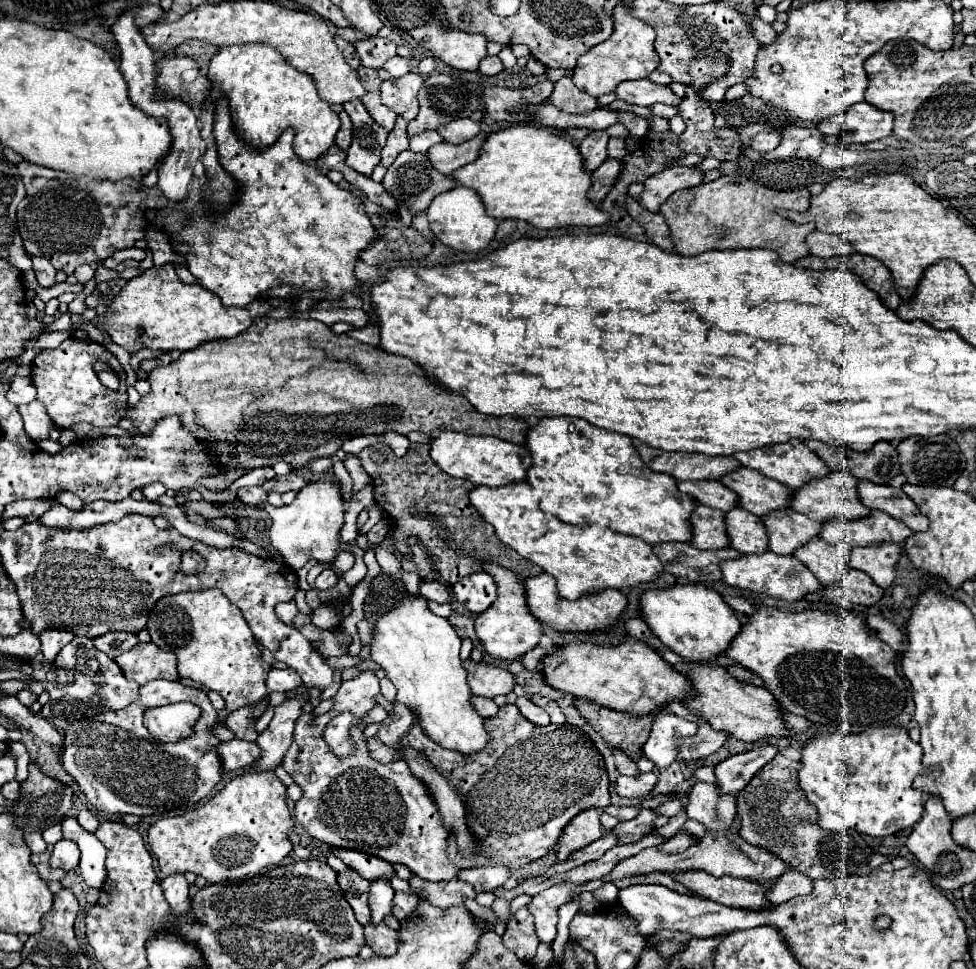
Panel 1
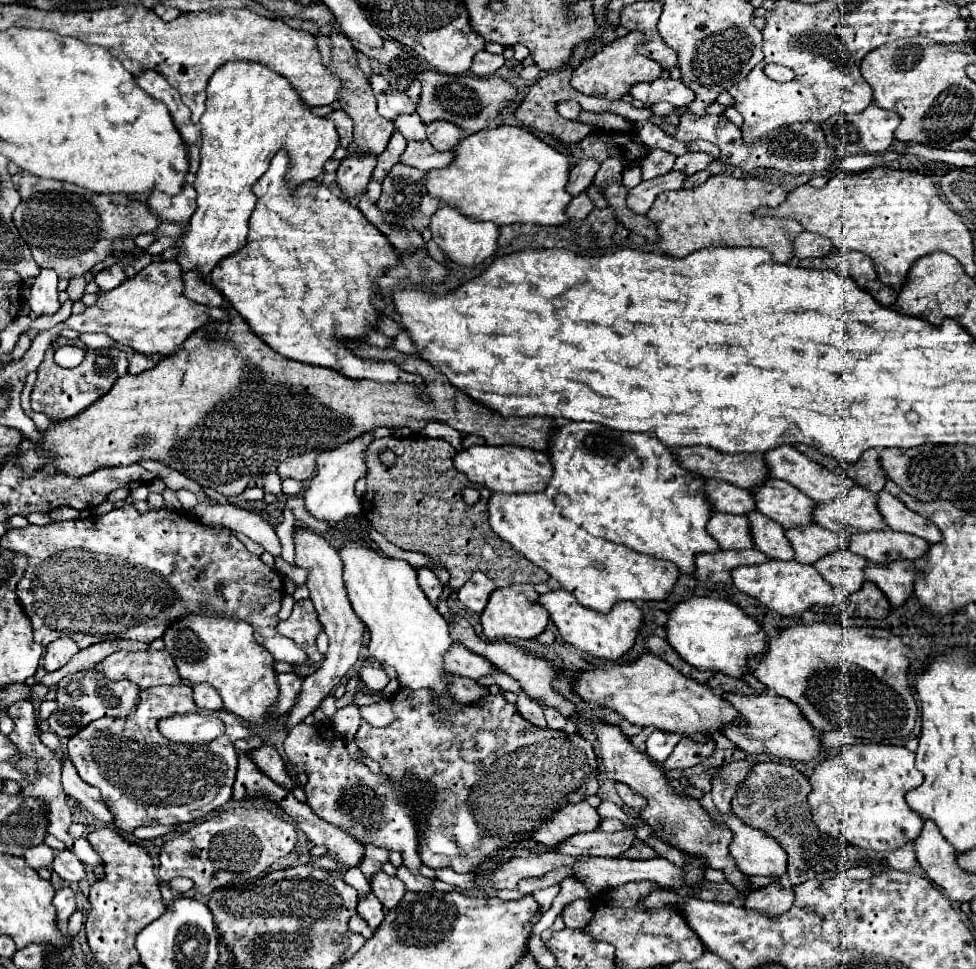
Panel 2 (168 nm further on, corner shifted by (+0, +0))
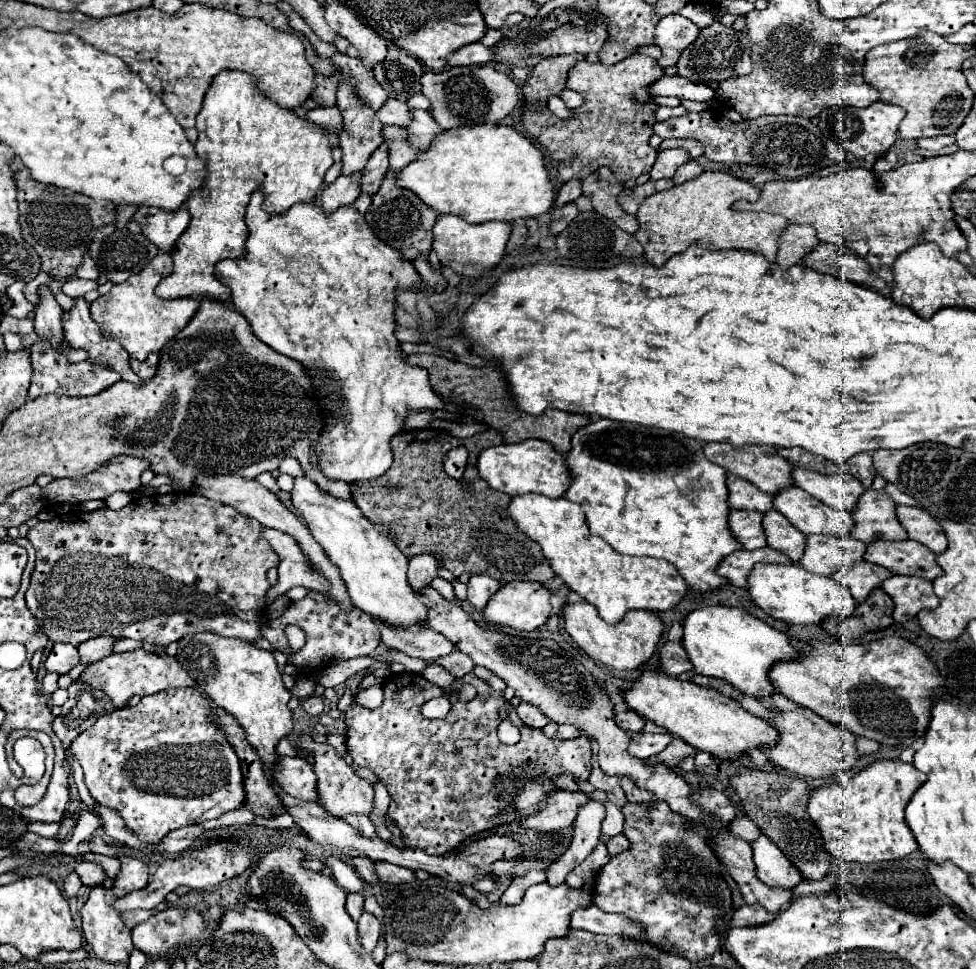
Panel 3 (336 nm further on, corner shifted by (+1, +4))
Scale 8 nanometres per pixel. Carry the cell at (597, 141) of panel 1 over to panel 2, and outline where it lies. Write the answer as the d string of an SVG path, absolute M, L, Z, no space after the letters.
M582 159L578 165L574 165L570 171L568 187L566 187L570 191L570 195L574 195L574 197L580 195L592 183L598 167L600 167L600 163L594 159Z

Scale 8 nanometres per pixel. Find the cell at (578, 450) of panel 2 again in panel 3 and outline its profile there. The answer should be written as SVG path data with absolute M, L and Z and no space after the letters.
M599 419L579 429L571 443L567 465L573 483L565 499L581 505L593 535L599 535L623 555L647 555L669 561L695 591L711 591L727 585L727 579L717 573L719 561L743 547L727 525L731 511L727 505L727 471L705 457L703 441L637 423Z

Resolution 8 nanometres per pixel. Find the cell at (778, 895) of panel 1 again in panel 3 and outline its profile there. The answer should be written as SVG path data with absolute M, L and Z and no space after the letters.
M743 905L739 909L735 909L733 917L731 917L731 927L745 927L745 925L765 925L771 919L775 919L773 913L763 911L761 905Z

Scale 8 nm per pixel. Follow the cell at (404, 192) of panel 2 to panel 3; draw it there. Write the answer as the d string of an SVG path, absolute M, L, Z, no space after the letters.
M387 173L381 189L373 195L373 203L365 213L367 225L371 227L371 231L389 247L399 249L403 253L403 257L407 257L409 261L417 259L417 257L429 257L431 251L431 243L433 243L433 225L437 221L437 213L427 207L417 195L413 195L407 189L401 189L395 185L397 175Z

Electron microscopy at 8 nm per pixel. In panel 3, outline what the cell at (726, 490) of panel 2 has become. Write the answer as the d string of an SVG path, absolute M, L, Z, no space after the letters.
M729 473L727 487L729 487L731 509L749 509L749 511L759 511L759 513L767 513L773 509L773 495L763 493L747 479L741 479Z

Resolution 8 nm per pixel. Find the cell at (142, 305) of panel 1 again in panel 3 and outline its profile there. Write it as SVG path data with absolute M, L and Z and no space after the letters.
M159 253L141 273L129 277L125 283L113 285L107 295L101 295L97 301L89 305L91 317L101 327L101 333L105 337L121 339L123 349L135 357L137 361L145 361L149 353L161 351L167 341L171 341L195 315L199 303L195 299L175 299L175 301L163 301L155 297L155 287L161 279L165 279L173 271L173 259L169 253Z

